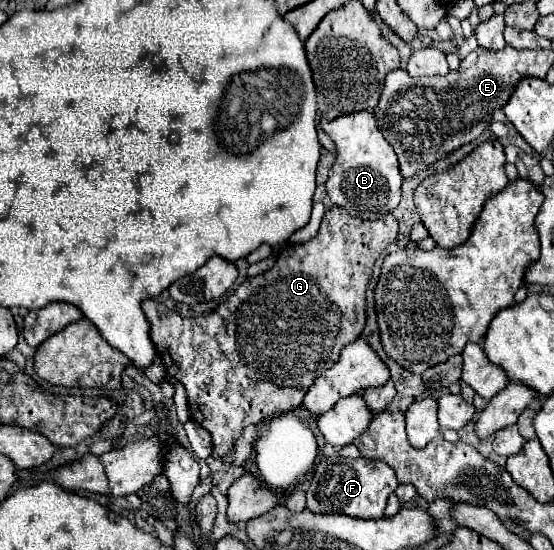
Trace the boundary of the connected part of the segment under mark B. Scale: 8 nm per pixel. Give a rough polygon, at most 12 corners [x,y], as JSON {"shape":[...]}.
{"shape":[[372,111],[322,121],[338,147],[330,201],[376,221],[402,175]]}

